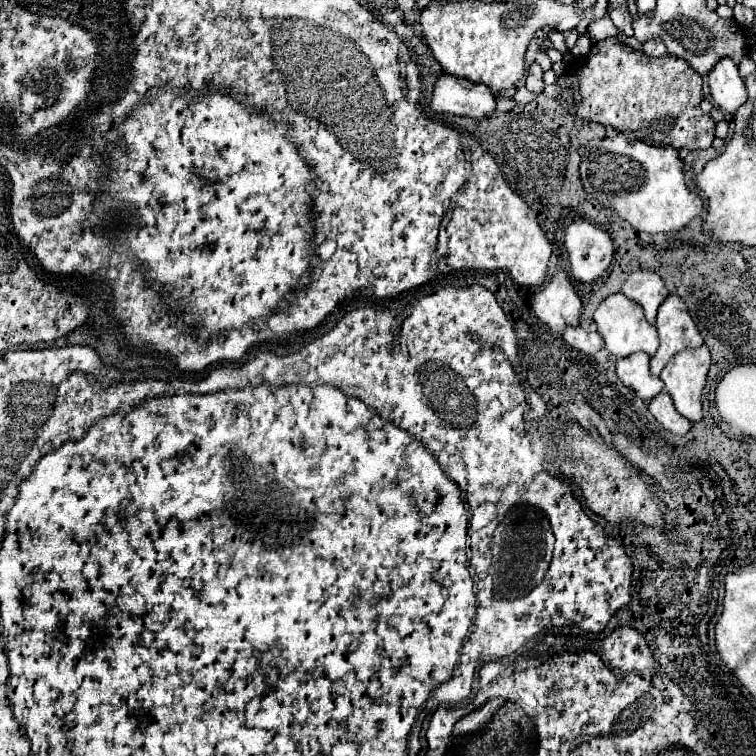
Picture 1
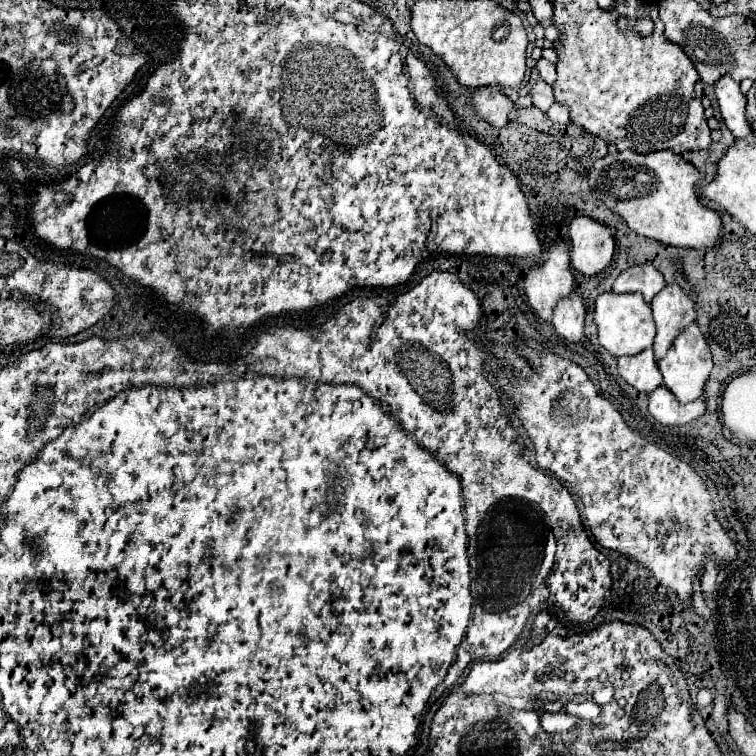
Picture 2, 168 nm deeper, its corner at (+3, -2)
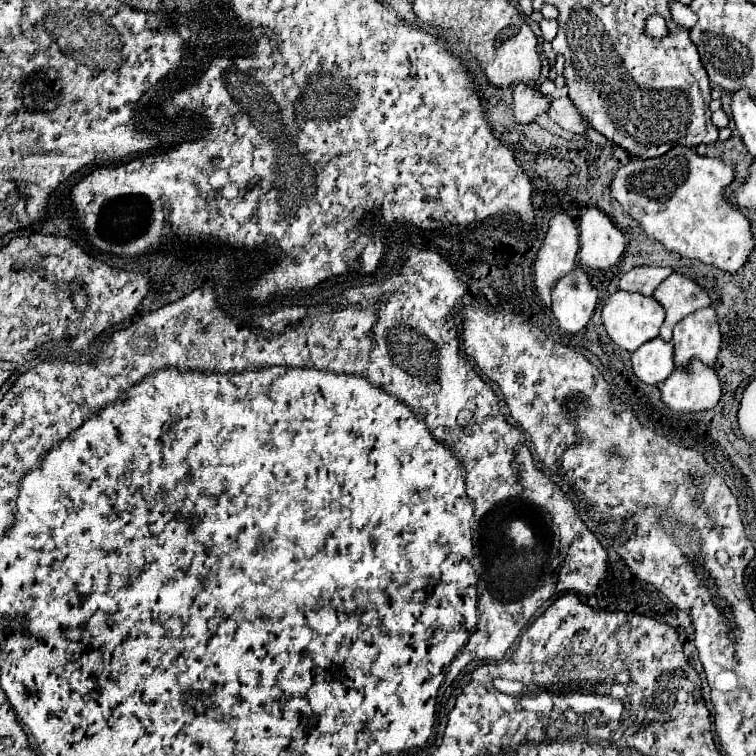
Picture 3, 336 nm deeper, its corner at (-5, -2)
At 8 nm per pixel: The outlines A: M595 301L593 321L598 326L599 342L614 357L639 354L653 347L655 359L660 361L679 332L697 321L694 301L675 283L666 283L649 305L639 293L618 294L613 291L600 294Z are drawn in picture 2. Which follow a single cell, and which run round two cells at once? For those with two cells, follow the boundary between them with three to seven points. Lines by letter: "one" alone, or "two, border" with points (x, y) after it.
A: two, border (649, 305), (655, 330), (653, 346)

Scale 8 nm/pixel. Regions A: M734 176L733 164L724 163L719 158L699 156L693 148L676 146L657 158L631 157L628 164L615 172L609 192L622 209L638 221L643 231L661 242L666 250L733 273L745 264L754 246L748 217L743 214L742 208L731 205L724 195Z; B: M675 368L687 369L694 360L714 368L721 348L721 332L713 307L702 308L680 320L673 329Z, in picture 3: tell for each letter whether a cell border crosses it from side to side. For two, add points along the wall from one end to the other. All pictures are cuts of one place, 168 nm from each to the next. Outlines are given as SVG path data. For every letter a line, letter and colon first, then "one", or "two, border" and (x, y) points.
A: one
B: one

